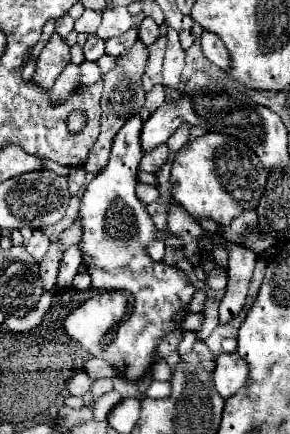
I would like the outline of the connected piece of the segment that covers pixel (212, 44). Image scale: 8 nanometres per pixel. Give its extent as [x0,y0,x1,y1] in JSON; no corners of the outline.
[200,29,228,69]

